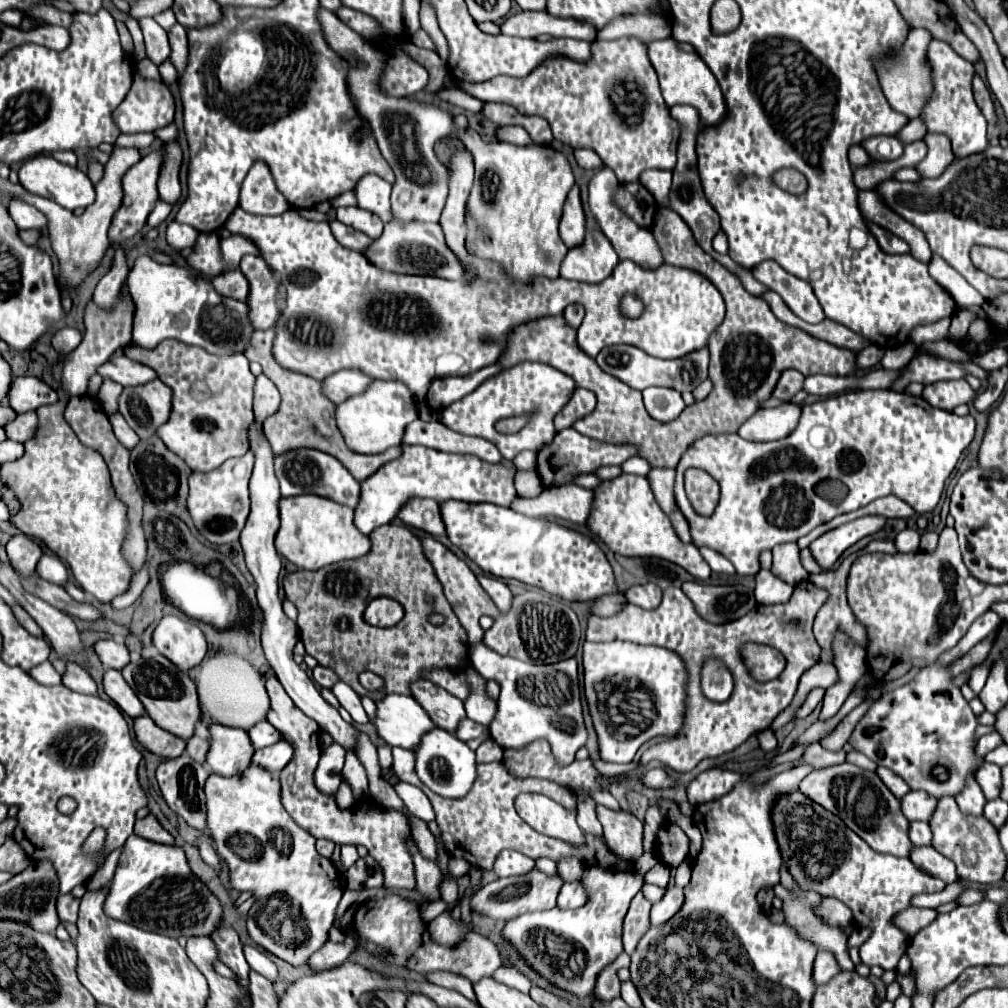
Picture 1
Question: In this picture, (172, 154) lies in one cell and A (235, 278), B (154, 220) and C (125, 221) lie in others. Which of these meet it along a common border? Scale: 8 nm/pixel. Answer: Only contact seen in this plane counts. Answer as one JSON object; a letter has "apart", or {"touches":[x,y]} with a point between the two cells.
{"A":"apart","B":{"touches":[164,201]},"C":{"touches":[160,172]}}

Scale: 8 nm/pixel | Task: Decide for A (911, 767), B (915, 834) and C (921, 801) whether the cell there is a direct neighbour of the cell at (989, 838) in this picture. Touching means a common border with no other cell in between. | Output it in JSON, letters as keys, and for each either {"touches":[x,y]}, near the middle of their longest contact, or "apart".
{"A":{"touches":[946,796]},"B":{"touches":[931,833]},"C":{"touches":[934,810]}}

